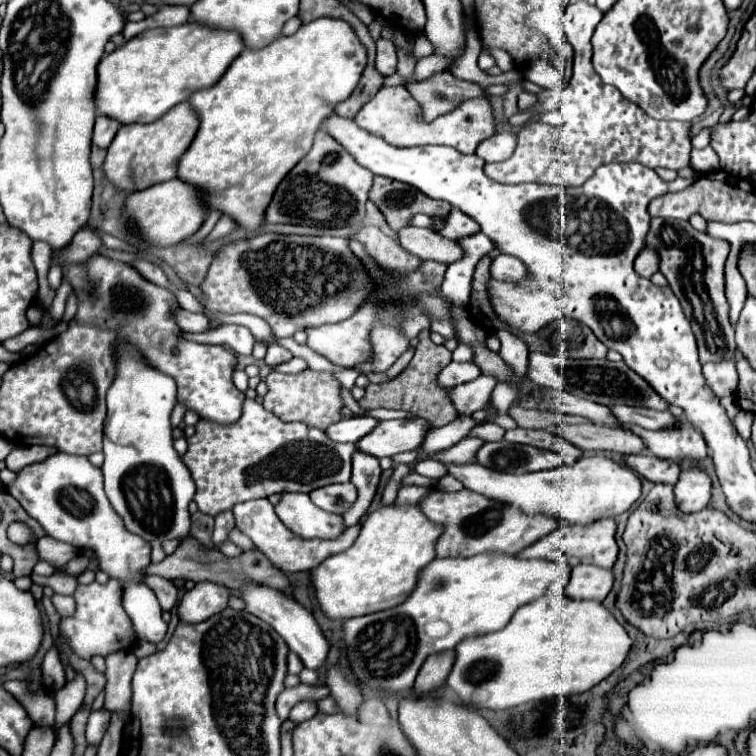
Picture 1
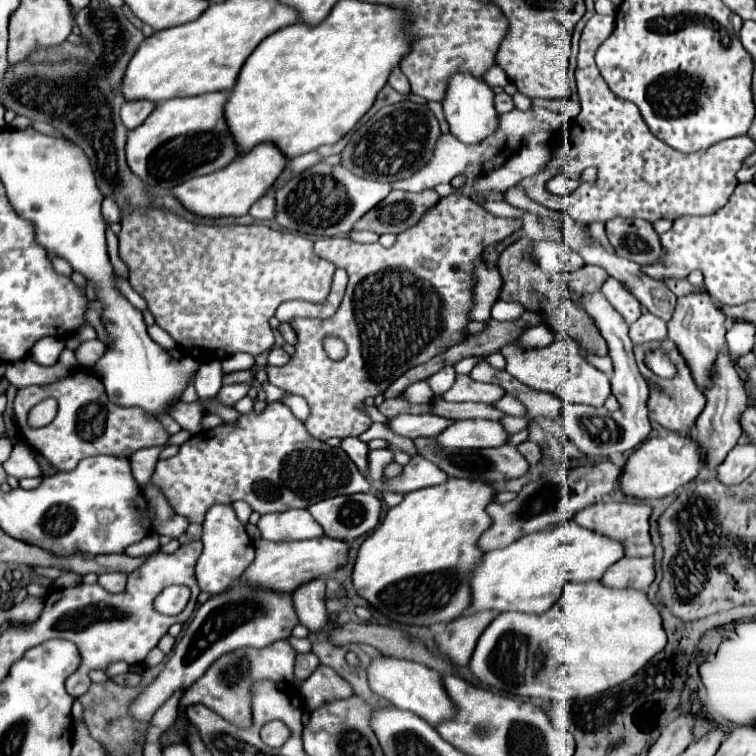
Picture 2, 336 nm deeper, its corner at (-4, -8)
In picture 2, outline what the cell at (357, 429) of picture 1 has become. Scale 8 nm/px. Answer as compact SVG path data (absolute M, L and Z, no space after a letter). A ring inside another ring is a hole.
M397 414L387 418L387 428L403 438L421 438L421 436L435 436L439 430L445 430L451 420L435 416L435 414Z

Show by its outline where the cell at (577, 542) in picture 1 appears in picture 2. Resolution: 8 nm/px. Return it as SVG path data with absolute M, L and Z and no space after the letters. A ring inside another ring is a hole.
M599 502L599 504L589 506L589 508L581 510L579 514L575 514L573 520L587 530L593 530L593 532L603 534L611 540L623 542L625 556L637 558L637 556L651 556L653 554L653 544L649 538L649 514L651 514L651 508L647 504L629 504L629 502L605 504L605 502Z

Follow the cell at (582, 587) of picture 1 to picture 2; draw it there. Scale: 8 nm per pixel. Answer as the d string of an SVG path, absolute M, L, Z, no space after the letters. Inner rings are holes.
M621 558L601 578L607 588L647 590L655 578L653 558Z

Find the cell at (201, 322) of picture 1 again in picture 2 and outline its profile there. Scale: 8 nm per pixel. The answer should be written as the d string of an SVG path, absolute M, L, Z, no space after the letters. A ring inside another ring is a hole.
M105 198L105 200L103 200L101 214L103 214L103 220L105 220L105 224L119 222L119 208L115 206L115 202L111 202L111 198Z

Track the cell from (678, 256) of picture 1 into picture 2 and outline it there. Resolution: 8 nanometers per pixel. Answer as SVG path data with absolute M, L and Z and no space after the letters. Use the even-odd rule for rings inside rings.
M643 218L607 220L607 238L621 258L633 260L641 266L657 264L665 254L653 224Z

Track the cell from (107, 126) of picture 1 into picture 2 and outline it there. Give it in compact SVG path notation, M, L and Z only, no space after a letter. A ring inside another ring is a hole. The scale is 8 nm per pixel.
M125 102L121 106L121 122L127 130L133 130L153 112L153 108L155 106L151 106L149 102Z

